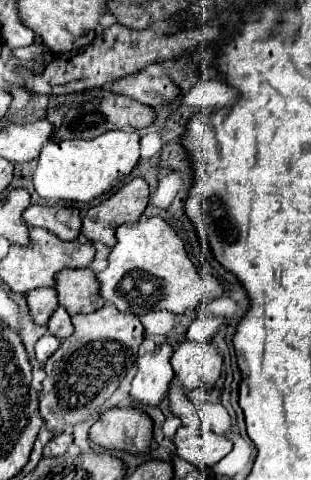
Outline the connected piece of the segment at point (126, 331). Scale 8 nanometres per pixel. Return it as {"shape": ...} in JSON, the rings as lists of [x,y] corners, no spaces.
{"shape":[[[105,304],[103,308],[99,308],[97,312],[91,312],[91,314],[77,314],[71,320],[73,320],[75,332],[69,338],[65,338],[61,342],[59,350],[45,362],[43,368],[47,372],[47,378],[43,380],[43,390],[39,392],[41,416],[47,424],[47,428],[53,430],[55,434],[63,432],[69,424],[75,426],[77,422],[83,422],[85,418],[89,418],[97,412],[97,408],[115,392],[119,382],[125,378],[127,356],[137,354],[139,346],[143,342],[143,326],[141,326],[139,316],[129,314],[129,312],[119,312],[117,308],[113,308],[113,304]]]}

